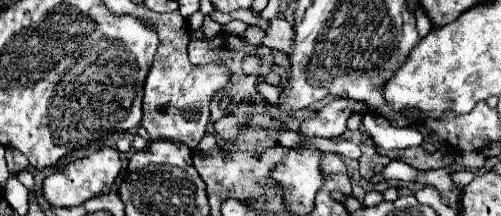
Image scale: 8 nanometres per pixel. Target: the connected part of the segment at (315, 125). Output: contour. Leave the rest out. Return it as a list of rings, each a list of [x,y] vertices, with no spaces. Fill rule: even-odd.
[[[337,98],[317,110],[317,116],[299,124],[297,132],[303,138],[337,138],[347,130],[347,118],[353,114],[367,114],[369,106],[351,98]]]

